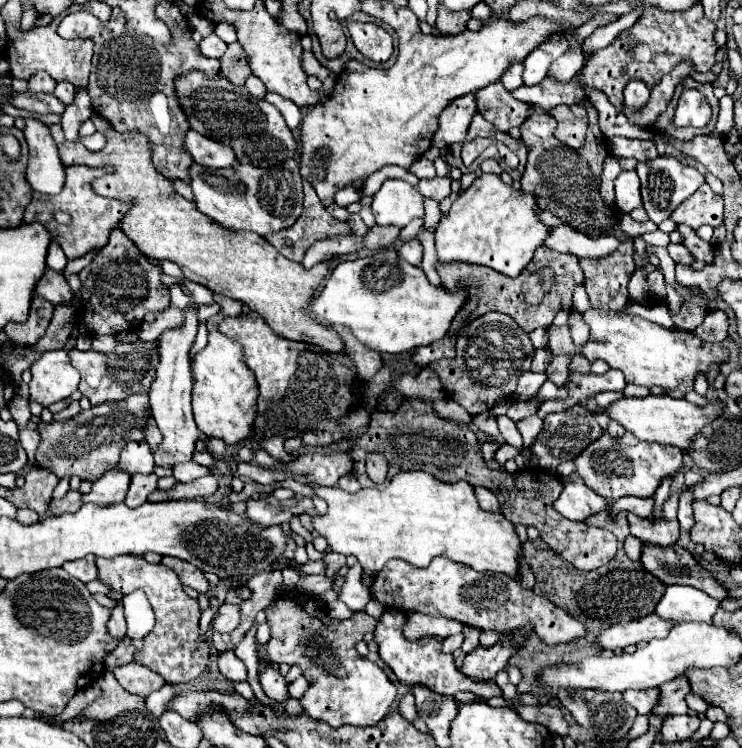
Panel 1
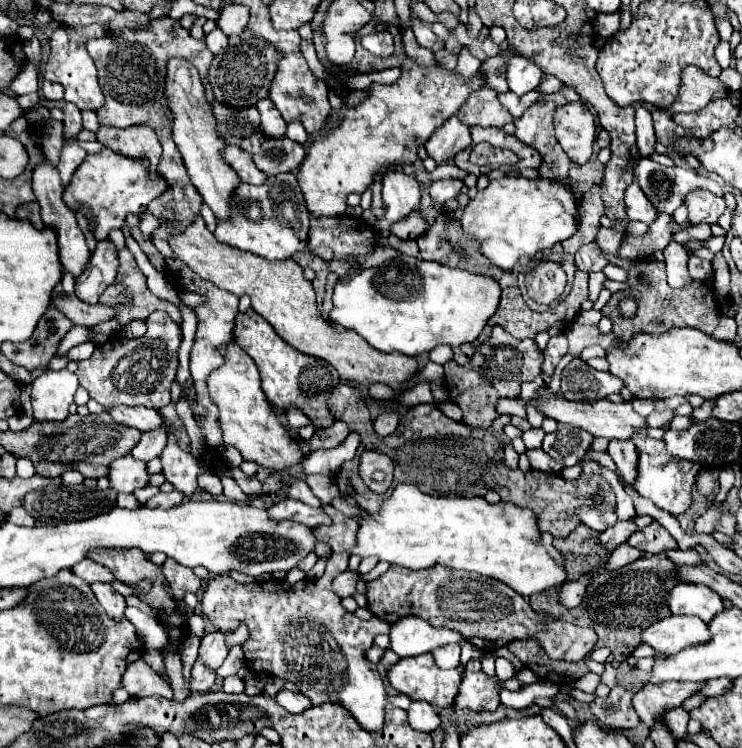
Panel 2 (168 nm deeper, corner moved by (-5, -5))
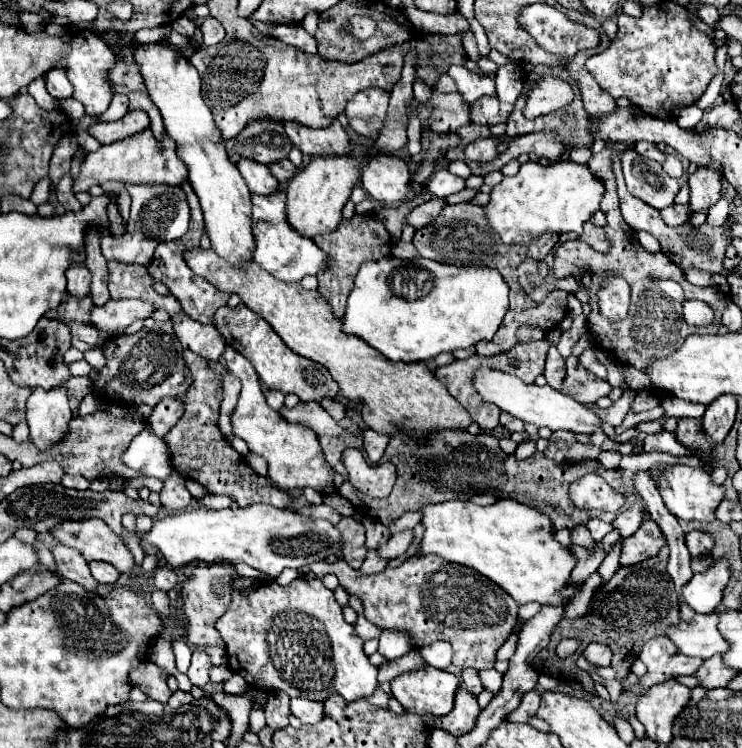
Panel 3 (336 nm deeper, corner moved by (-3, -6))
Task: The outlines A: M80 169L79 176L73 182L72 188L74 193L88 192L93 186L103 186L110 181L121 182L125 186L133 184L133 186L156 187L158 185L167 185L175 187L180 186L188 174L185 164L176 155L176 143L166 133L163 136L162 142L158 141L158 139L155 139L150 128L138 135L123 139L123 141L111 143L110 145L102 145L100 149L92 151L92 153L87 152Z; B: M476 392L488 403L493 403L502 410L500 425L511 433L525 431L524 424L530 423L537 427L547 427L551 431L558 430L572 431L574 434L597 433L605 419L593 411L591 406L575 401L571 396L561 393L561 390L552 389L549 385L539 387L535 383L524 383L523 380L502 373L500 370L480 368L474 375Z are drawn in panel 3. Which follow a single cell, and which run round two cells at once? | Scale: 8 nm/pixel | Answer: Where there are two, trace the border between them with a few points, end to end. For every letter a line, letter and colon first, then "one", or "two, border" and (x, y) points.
A: one
B: two, border (502, 411), (504, 410), (512, 414), (524, 423)

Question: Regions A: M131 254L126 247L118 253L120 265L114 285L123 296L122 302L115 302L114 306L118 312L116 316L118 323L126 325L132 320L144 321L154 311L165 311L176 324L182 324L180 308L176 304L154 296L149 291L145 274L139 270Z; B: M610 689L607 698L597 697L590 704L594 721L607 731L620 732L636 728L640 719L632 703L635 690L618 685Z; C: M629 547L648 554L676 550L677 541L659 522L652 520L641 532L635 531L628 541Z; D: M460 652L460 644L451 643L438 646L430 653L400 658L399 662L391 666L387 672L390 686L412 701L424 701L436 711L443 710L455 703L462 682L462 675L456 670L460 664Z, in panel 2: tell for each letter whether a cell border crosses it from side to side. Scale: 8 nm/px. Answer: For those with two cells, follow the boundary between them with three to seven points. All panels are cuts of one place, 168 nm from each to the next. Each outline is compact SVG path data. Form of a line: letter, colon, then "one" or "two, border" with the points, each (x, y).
A: one
B: one
C: one
D: two, border (430, 652), (433, 662), (438, 667), (455, 669)

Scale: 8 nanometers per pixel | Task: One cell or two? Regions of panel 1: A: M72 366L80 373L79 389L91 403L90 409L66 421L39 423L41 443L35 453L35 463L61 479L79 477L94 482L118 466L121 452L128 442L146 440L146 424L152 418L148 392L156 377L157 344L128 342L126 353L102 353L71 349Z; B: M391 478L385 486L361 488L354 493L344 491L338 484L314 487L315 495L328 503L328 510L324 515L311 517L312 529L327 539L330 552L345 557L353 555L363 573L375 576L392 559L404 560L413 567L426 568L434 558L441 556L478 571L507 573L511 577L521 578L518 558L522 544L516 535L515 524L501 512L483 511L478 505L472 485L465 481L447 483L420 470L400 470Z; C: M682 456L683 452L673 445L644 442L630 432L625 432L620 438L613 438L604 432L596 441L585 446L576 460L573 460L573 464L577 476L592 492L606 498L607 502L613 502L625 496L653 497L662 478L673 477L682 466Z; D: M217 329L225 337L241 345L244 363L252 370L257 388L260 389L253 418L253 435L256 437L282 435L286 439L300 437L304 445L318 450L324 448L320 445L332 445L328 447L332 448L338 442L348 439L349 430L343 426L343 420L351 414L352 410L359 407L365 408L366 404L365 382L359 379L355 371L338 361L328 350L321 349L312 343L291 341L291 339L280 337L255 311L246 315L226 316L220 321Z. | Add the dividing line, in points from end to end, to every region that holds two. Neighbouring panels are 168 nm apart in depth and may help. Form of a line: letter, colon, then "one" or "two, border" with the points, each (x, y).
A: two, border (147, 392), (134, 392), (123, 399), (106, 401), (92, 406)
B: one
C: one
D: one

